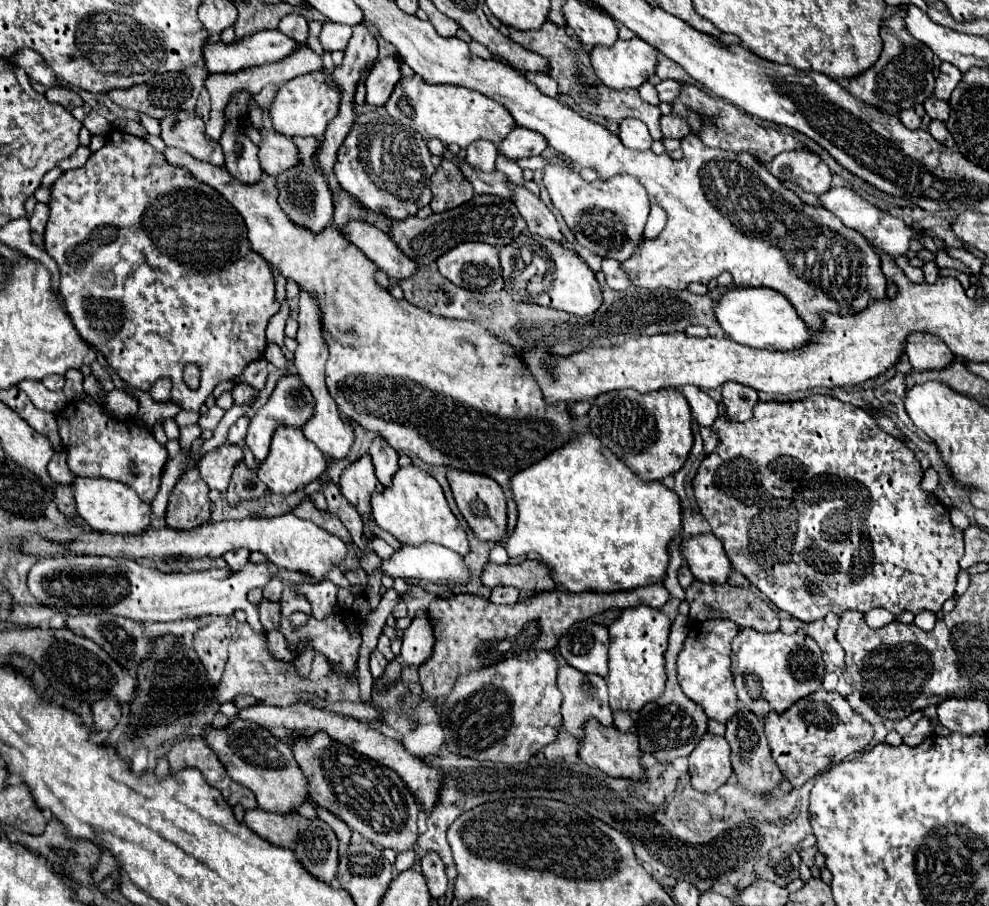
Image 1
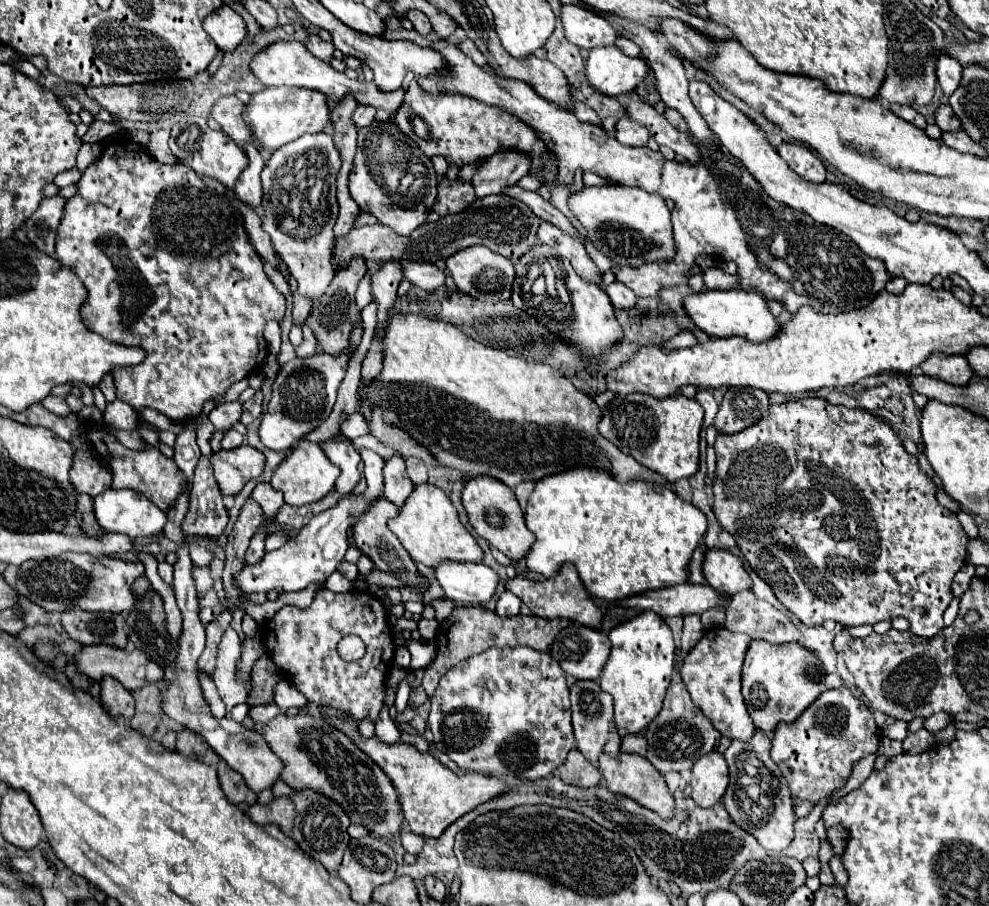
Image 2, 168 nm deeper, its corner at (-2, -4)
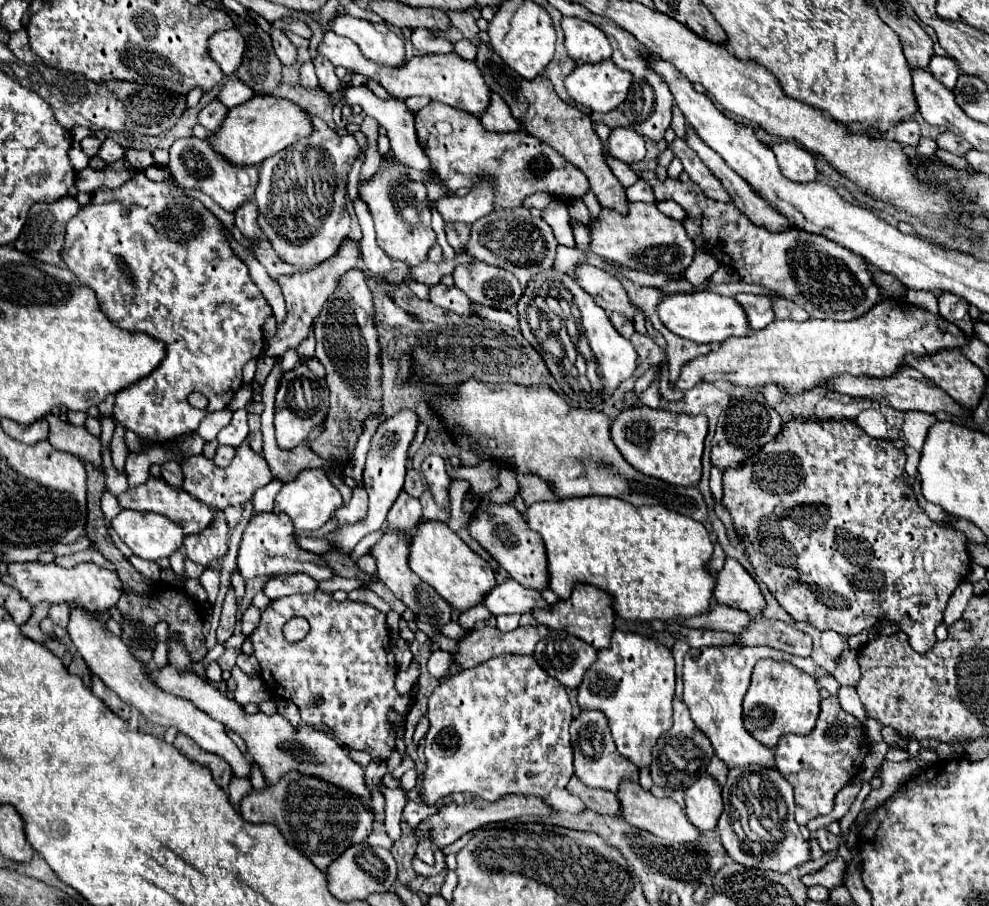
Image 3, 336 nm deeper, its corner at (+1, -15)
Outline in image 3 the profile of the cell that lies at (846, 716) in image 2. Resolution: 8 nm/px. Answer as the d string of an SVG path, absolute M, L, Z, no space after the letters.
M838 697L822 699L818 723L810 735L784 735L780 737L774 749L776 769L784 775L784 779L794 787L796 797L796 823L806 825L810 819L828 815L834 807L836 793L846 787L854 775L858 775L864 759L868 755L868 741L864 733L864 725L854 715L846 713Z

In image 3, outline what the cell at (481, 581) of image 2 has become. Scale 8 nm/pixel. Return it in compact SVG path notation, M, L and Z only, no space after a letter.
M508 579L496 587L492 587L486 595L484 601L478 603L486 607L494 615L504 615L504 613L530 613L532 609L546 609L548 603L540 597L536 589L526 589L514 579Z

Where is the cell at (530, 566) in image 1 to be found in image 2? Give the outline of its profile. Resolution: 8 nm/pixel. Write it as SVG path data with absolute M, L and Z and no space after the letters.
M565 564L557 576L551 576L545 582L531 582L527 578L515 576L507 582L507 590L513 592L515 596L519 596L523 600L523 604L527 604L529 610L535 616L541 616L541 618L567 618L567 620L583 624L587 628L595 628L595 630L601 628L605 610L595 606L593 596L587 592L587 588L583 588L583 582L579 580L577 568L573 564Z

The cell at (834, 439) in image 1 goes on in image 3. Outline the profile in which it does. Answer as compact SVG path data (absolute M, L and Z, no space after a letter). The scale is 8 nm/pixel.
M796 417L784 423L782 431L768 441L756 455L744 459L738 467L728 467L724 471L724 495L722 495L722 505L730 513L734 531L748 555L750 565L754 567L756 575L766 583L770 593L778 599L778 603L786 609L786 613L792 615L794 621L808 623L820 631L832 629L844 637L856 635L864 629L872 629L880 625L882 621L896 621L902 631L908 635L908 641L916 653L926 653L934 647L938 641L934 631L942 623L942 613L944 607L956 589L958 583L962 583L970 571L970 555L966 549L966 535L950 525L940 525L932 521L924 509L918 505L914 489L904 481L904 465L906 465L906 453L902 449L896 449L892 441L888 439L874 439L864 433L864 429L856 421L840 423L840 421L810 421L804 417Z

